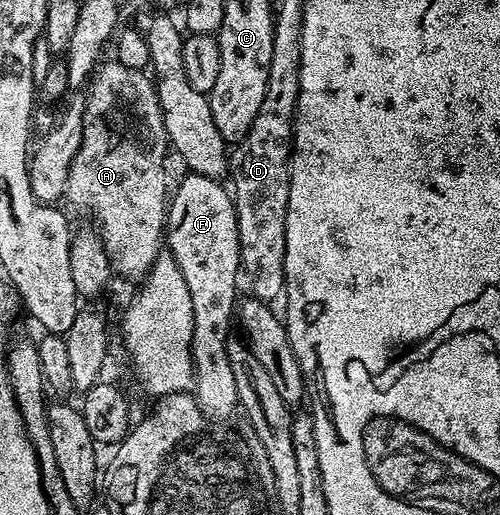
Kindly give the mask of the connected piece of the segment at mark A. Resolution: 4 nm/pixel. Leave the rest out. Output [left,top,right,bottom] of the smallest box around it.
[65,60,170,279]

